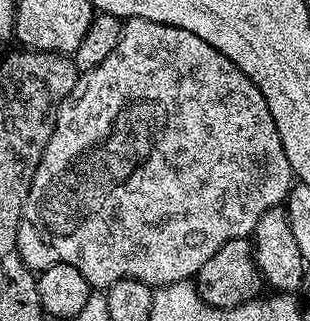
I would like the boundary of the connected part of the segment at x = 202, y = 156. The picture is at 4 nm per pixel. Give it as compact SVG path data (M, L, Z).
M129 18L122 26L120 43L96 67L85 70L79 76L76 87L62 101L58 108L58 122L50 136L48 147L36 167L36 175L30 184L26 202L22 208L22 218L18 224L18 254L26 268L41 271L56 263L68 263L88 279L95 290L105 291L120 279L131 277L143 281L151 287L171 285L177 281L193 278L228 243L237 237L249 238L264 211L281 206L287 200L292 188L292 174L288 155L280 143L276 123L268 111L264 95L219 49L204 43L200 35L172 27L164 23L152 23L148 19Z

